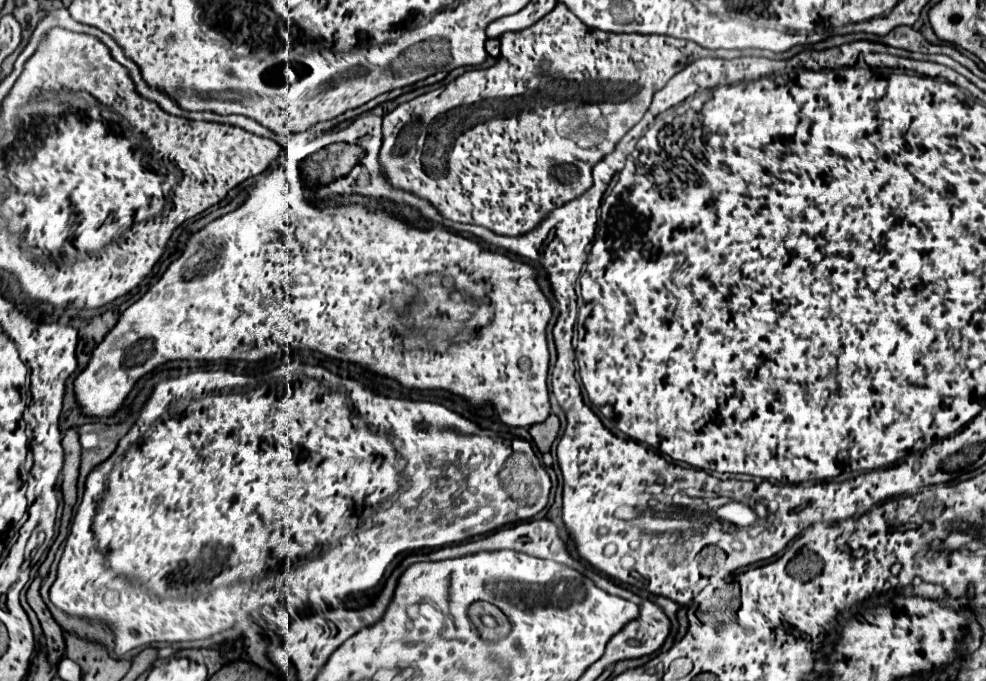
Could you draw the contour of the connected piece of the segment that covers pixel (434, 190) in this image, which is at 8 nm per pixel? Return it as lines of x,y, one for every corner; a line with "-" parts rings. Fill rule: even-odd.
558,4
548,16
544,16
544,20
538,20
534,26
520,30
520,32
504,34
500,38
500,50
502,50
500,60
492,68
470,70
470,72
462,74
460,78
456,78
454,82
450,82
448,86
426,92
426,94
406,102
406,104
400,104
392,112
388,112
384,116
384,126
382,126
384,144
380,150
380,164
384,168
384,174
388,176
388,180
396,188
410,190
410,192
416,192
418,196
424,196
426,200
436,204
436,208
440,208
444,218
454,220
454,222
470,222
470,224
474,222
478,226
490,228
492,232
504,234
504,236
520,236
520,232
532,230
536,224
540,224
540,220
552,208
558,208
558,206
574,200
576,196
580,196
580,192
586,192
592,186
592,166
598,160
602,160
606,154
610,154
612,148
616,146
616,142
644,116
654,92
660,90
674,74
684,70
688,64
692,64
694,60
704,58
704,56
742,58
742,56
751,57
752,55
758,58
758,49
741,51
737,48
720,48
712,50
700,48
698,44
692,44
688,40
676,40
672,36
636,36
636,34
612,34
612,32
590,30
590,28
584,28
584,24
580,24
580,20
576,20
576,16
572,16
572,12
564,4
-
518,80
526,80
526,90
522,92
522,96
518,96
-
416,136
420,136
420,172
416,172

